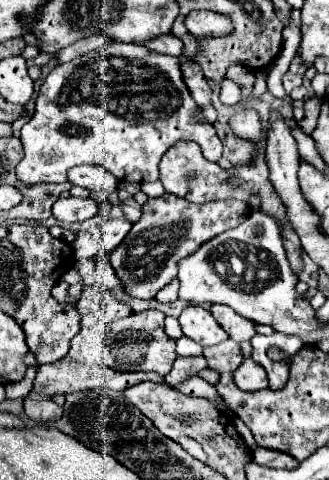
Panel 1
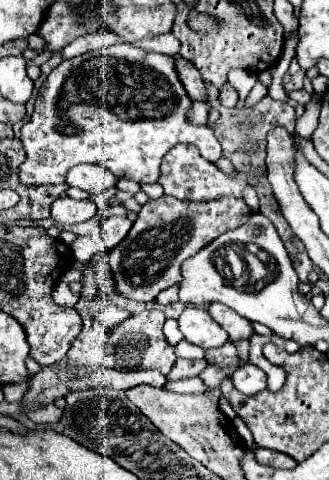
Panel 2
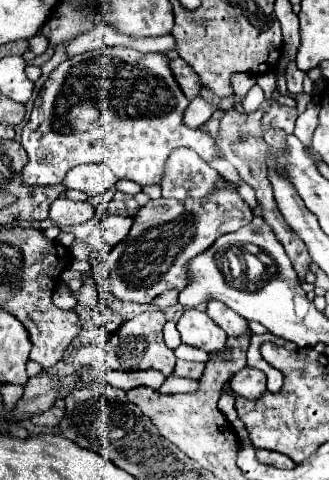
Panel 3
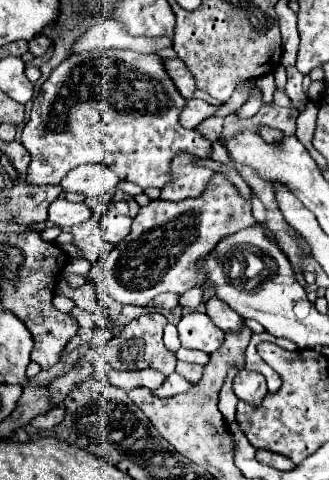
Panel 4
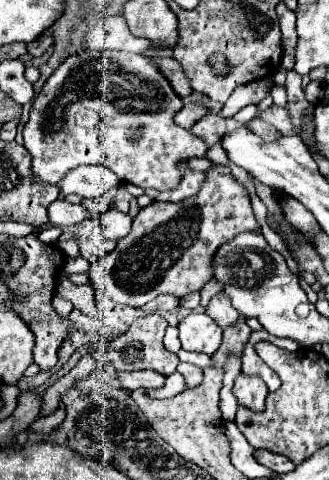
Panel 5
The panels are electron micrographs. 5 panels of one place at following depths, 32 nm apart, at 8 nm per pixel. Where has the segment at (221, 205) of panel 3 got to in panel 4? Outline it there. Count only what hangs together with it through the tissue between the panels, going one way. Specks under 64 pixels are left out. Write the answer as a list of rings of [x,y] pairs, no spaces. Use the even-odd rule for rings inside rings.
[[[222,174],[214,176],[210,188],[200,198],[180,202],[152,200],[148,206],[140,208],[130,234],[102,260],[104,274],[100,286],[110,298],[136,306],[150,304],[152,298],[162,292],[182,294],[204,280],[204,274],[194,270],[194,262],[206,256],[220,238],[252,226],[252,222],[250,204]]]

